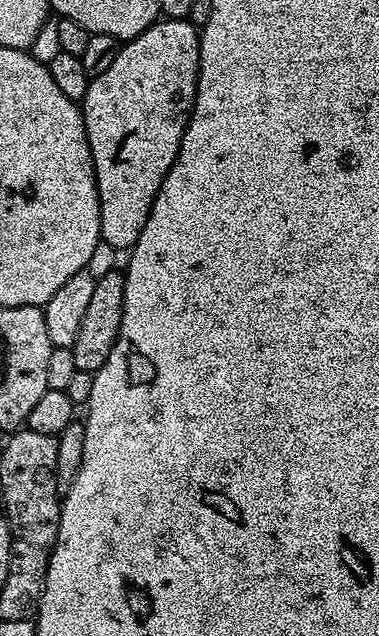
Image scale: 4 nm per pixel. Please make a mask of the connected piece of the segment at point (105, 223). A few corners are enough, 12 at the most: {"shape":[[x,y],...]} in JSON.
{"shape":[[155,21],[80,104],[101,242],[138,243],[198,88],[199,28]]}

